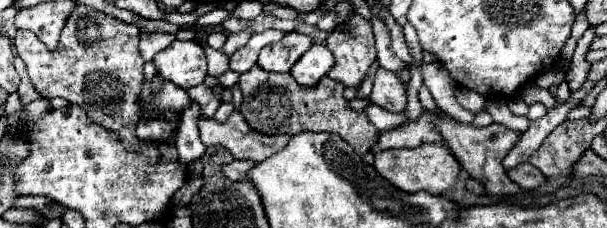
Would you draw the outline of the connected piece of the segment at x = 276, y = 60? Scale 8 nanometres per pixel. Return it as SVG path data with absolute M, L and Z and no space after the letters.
M287 32L277 44L265 46L257 64L267 72L289 72L291 66L313 46L311 38L301 32Z

